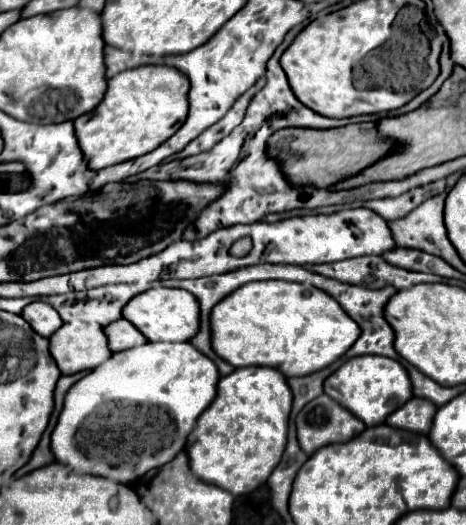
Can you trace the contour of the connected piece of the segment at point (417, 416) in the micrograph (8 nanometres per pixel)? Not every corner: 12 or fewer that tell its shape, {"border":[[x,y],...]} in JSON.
{"border":[[410,398],[386,418],[394,428],[428,434],[436,406]]}

